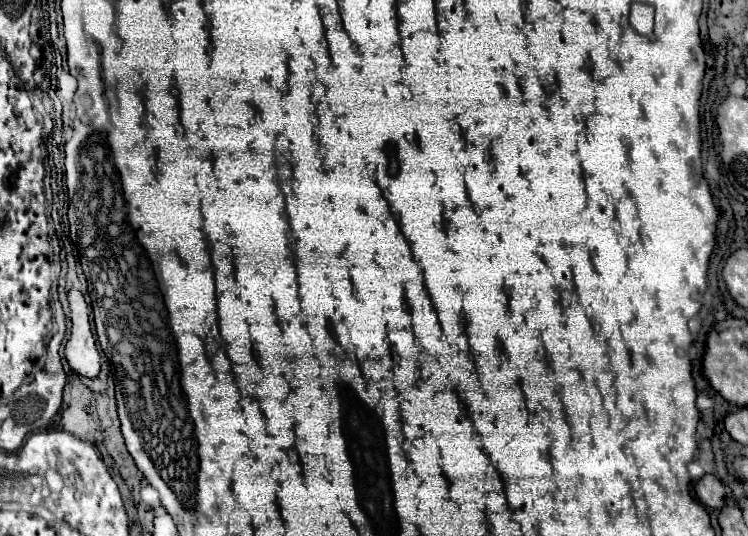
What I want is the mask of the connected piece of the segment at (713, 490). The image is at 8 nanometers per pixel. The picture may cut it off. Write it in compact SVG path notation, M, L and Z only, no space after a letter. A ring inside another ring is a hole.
M706 474L694 484L696 496L702 500L702 504L710 508L722 508L726 504L726 486L722 480L718 480L716 474Z

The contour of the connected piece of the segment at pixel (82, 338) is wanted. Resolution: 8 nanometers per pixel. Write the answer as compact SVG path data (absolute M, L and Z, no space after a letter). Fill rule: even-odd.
M76 288L68 292L68 304L72 328L64 348L64 356L76 374L94 378L100 372L100 354L96 350L96 342L88 320L88 304Z

